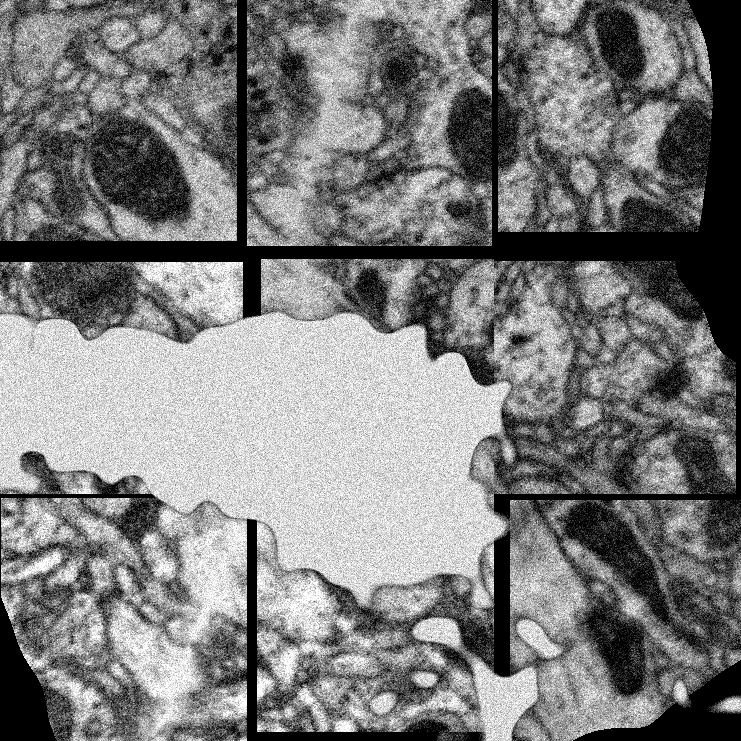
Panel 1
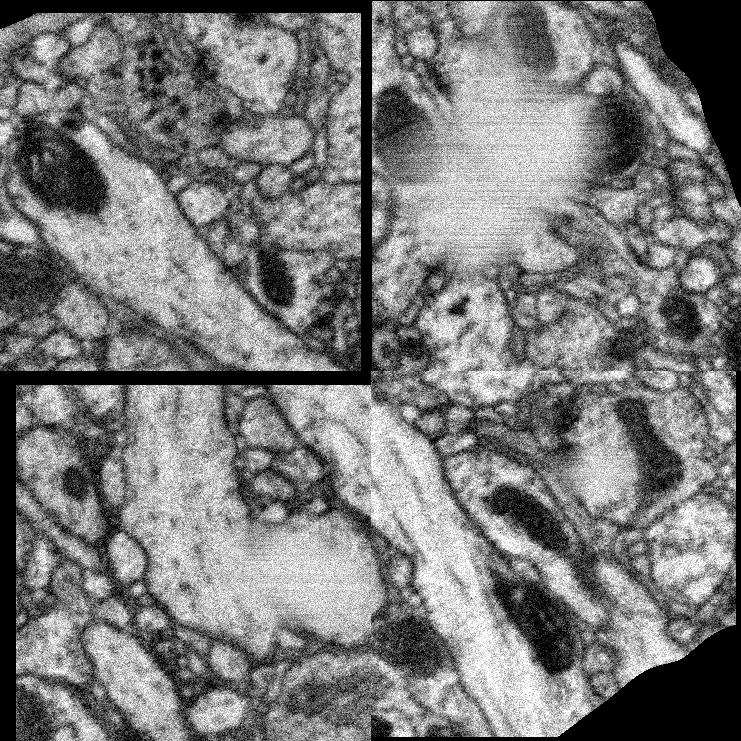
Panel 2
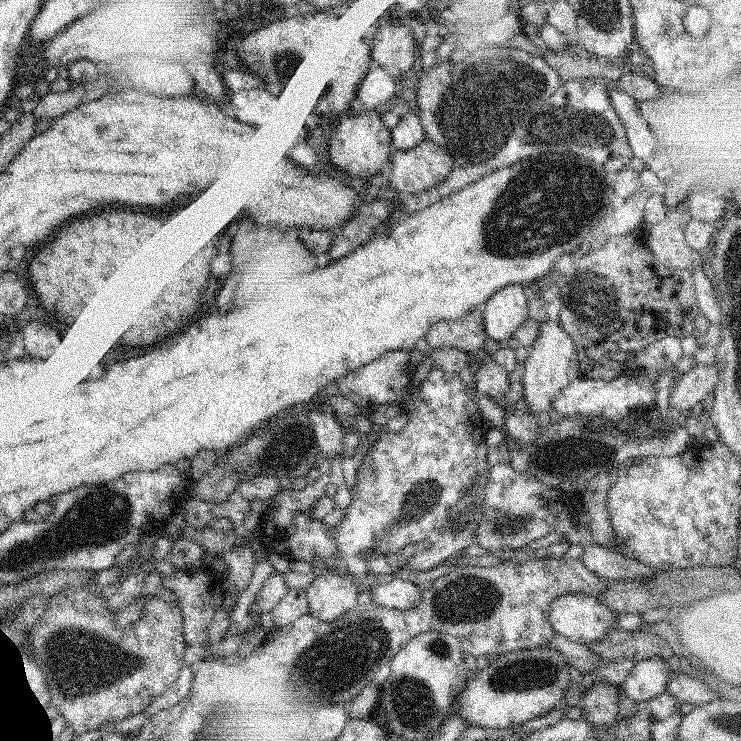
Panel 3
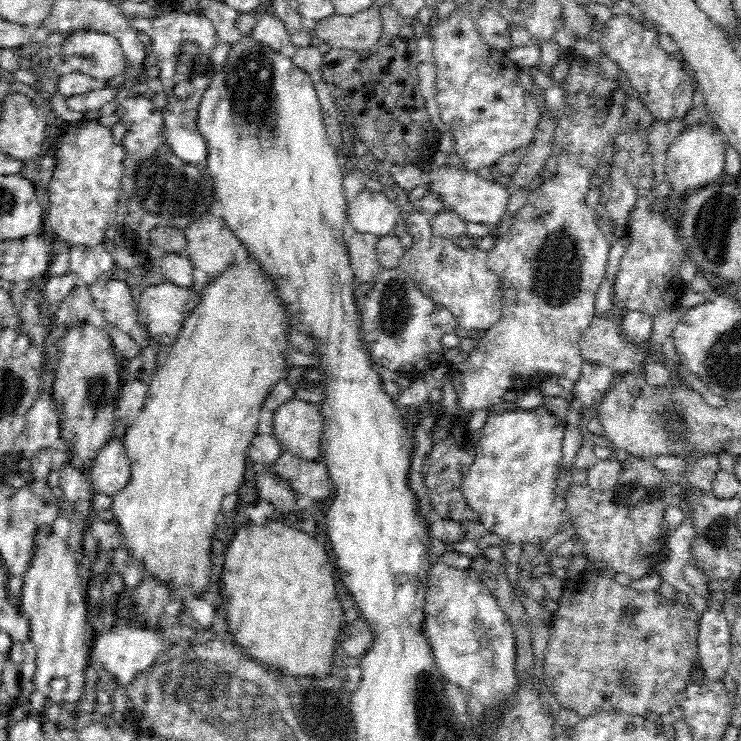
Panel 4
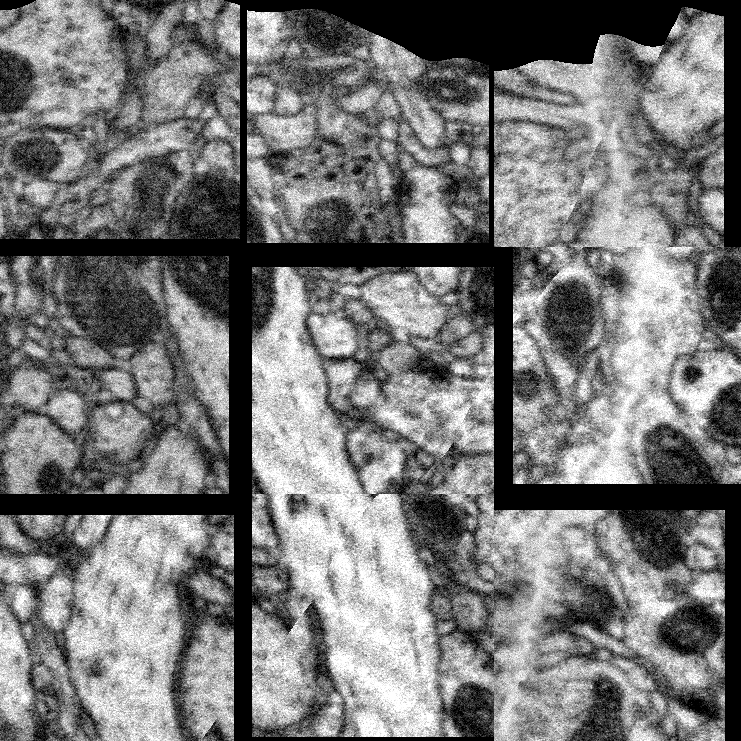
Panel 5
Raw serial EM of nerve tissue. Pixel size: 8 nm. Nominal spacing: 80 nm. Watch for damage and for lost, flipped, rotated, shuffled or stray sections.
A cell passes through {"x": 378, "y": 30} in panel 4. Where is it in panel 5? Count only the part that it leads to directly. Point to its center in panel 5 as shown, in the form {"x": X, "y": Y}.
{"x": 282, "y": 135}

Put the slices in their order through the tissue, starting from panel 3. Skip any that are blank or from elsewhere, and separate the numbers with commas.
3, 5, 1, 2, 4

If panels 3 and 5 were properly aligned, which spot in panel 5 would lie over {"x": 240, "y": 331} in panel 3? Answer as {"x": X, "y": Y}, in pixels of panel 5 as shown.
{"x": 305, "y": 570}

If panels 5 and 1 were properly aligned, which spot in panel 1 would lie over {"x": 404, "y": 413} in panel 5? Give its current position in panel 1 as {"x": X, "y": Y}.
{"x": 376, "y": 227}

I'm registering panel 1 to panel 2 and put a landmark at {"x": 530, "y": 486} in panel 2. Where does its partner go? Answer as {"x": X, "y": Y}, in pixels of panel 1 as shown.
{"x": 609, "y": 507}

